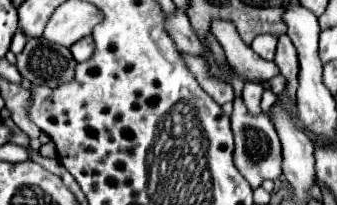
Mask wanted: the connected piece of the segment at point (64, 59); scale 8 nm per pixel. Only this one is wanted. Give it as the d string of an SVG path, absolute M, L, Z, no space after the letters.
M28 39L24 51L16 55L16 69L32 85L58 87L74 77L76 61L70 49L46 43L46 39Z

